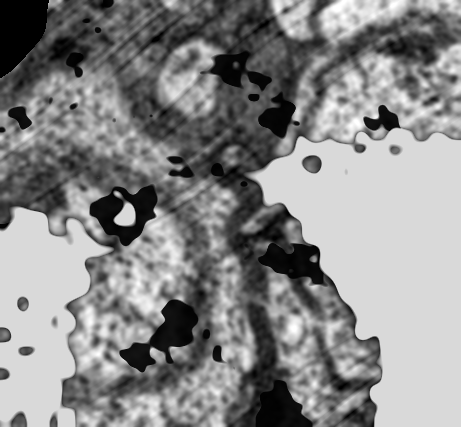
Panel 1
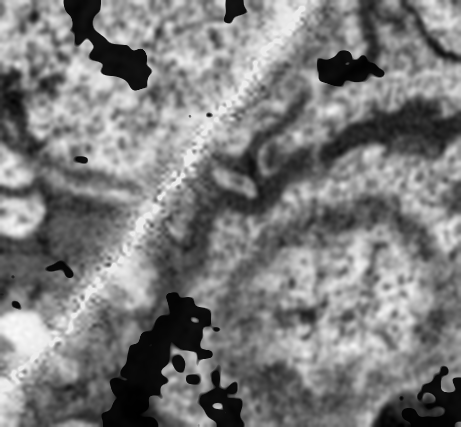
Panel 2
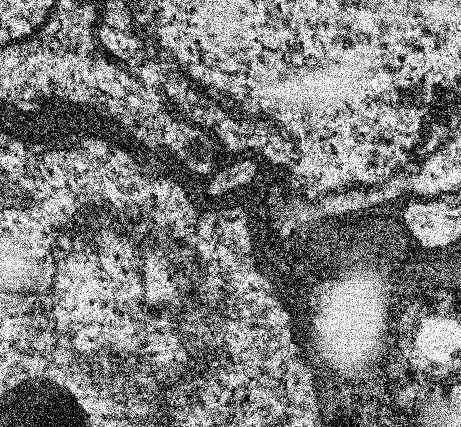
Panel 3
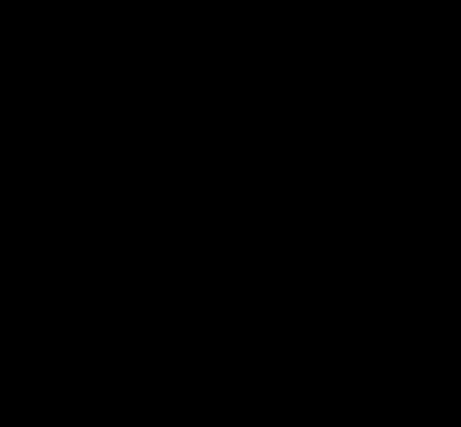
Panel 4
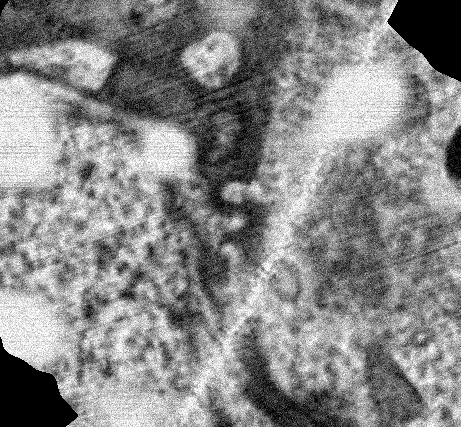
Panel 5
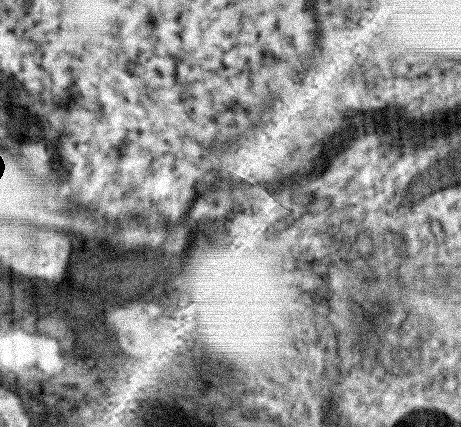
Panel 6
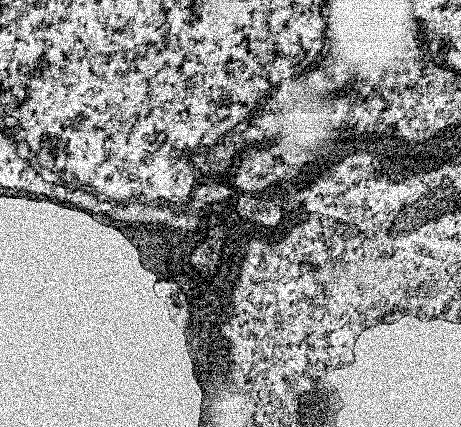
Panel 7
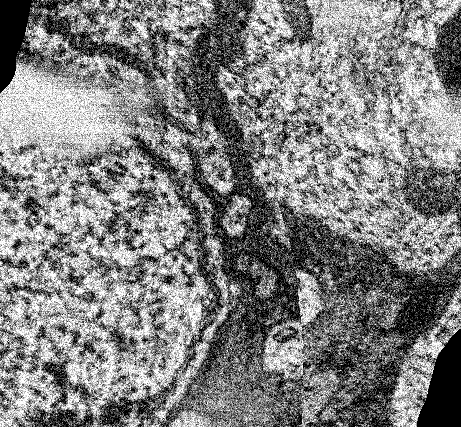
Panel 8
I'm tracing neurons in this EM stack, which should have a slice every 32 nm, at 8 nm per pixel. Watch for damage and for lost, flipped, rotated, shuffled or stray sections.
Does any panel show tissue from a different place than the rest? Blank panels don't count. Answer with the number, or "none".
none

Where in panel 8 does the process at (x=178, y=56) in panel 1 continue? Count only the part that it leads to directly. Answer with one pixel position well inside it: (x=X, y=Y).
(x=292, y=347)

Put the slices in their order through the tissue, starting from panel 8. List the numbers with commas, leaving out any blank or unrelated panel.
8, 7, 6, 5, 3, 2, 1

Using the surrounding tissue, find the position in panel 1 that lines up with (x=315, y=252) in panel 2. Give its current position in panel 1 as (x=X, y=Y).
(x=172, y=268)

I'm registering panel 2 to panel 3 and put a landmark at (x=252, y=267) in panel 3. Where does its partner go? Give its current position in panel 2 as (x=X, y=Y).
(x=209, y=272)

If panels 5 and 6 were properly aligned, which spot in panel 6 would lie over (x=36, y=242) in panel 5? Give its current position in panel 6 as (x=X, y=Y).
(x=104, y=62)

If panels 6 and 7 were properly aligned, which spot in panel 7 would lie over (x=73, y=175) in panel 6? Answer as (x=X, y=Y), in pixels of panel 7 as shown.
(x=68, y=149)

